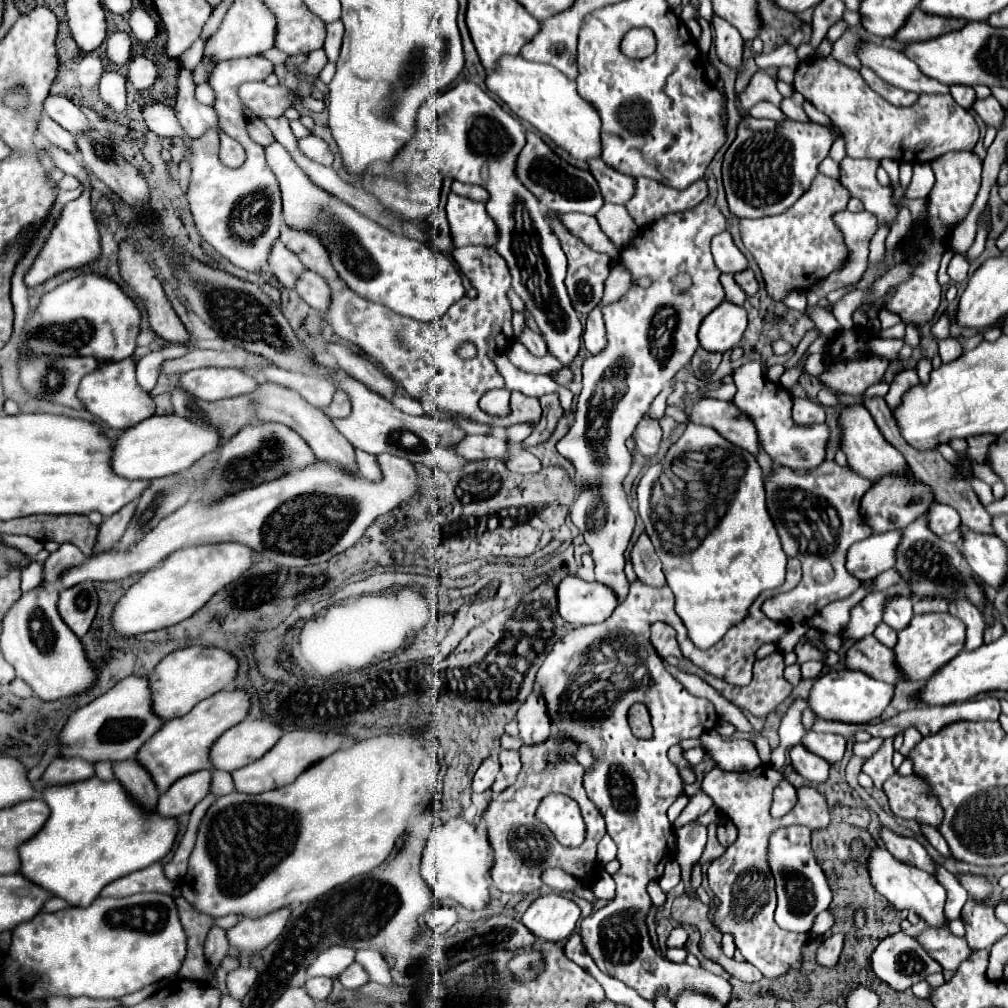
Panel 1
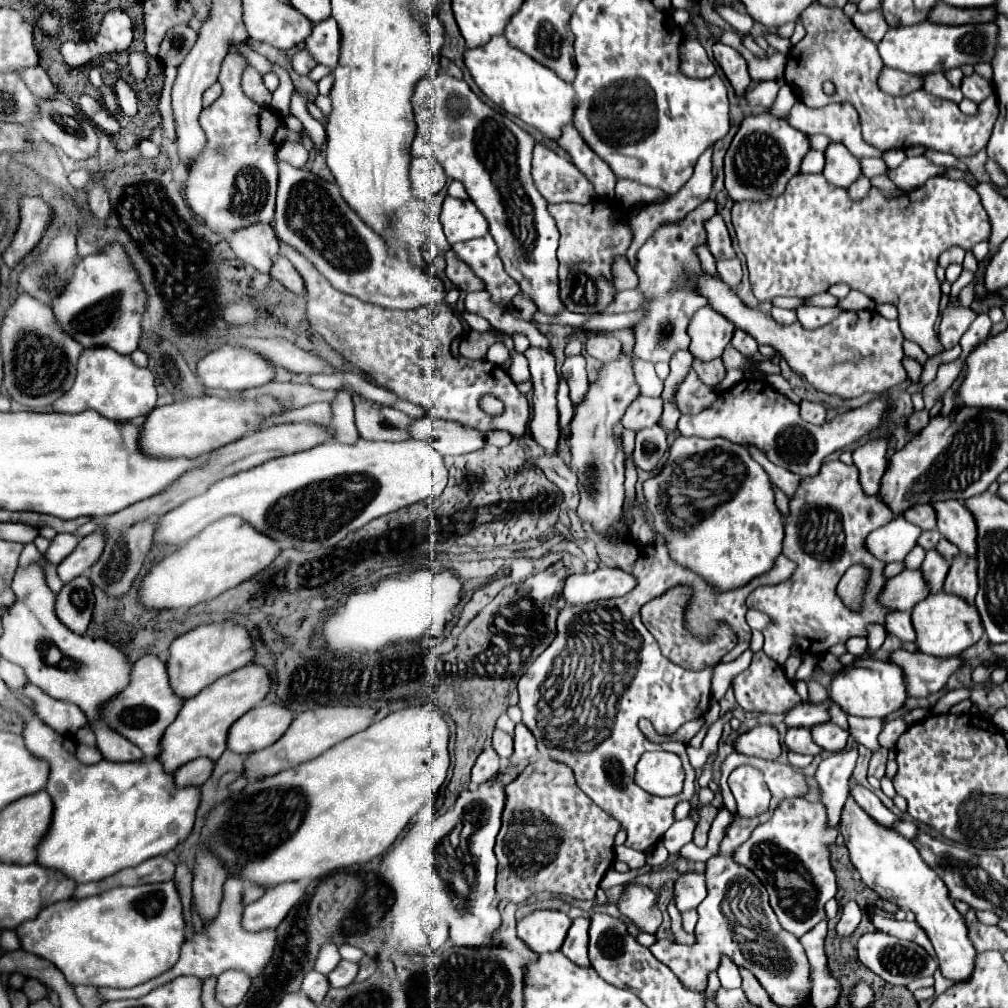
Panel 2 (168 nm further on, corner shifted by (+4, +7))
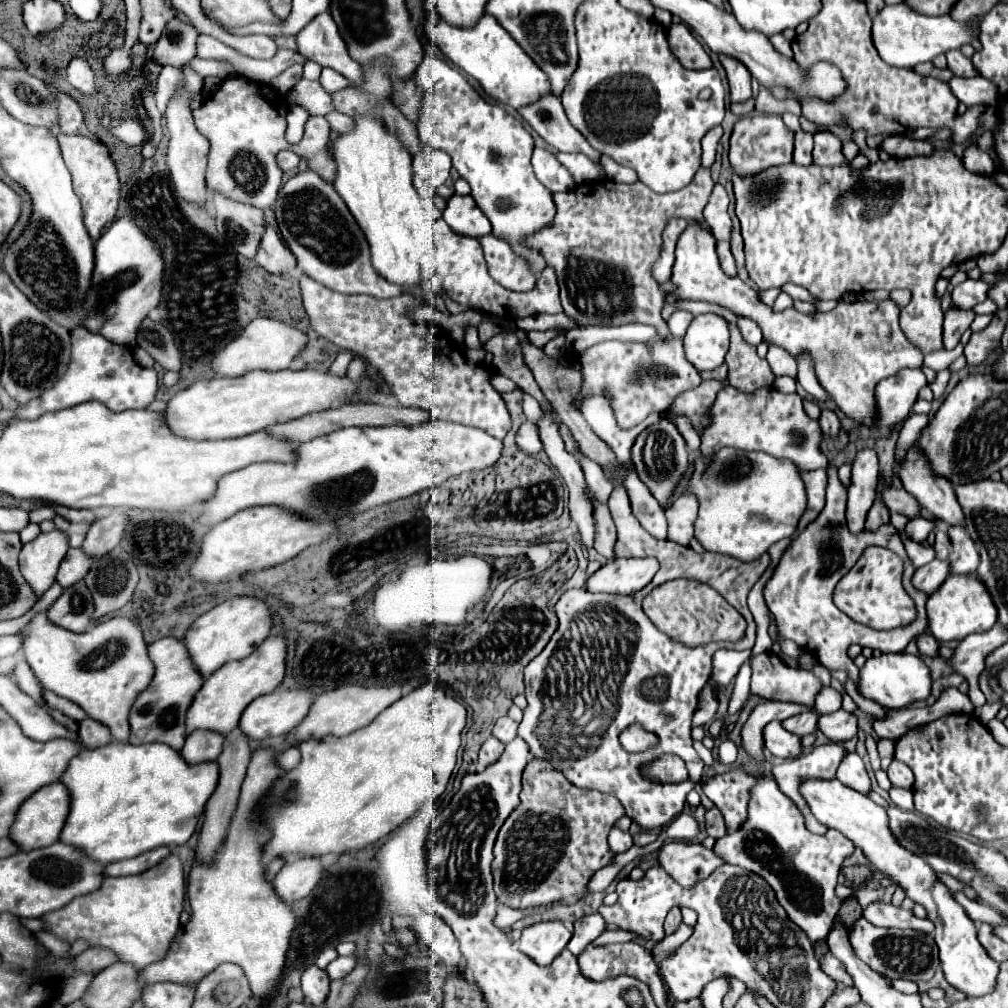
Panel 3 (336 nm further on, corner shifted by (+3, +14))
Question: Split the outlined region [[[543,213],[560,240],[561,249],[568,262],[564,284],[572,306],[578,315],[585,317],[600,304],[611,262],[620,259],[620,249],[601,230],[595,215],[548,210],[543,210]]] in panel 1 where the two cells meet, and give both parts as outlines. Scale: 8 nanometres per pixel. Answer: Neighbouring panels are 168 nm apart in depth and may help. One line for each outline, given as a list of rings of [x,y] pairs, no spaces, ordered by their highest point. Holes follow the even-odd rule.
[[[543,210],[544,218],[551,222],[552,219],[560,221],[564,228],[567,228],[573,236],[582,240],[592,250],[605,253],[610,256],[610,261],[620,259],[620,249],[611,242],[609,236],[599,227],[595,215],[583,214],[580,212],[559,212]]]
[[[552,219],[550,225],[557,239],[560,240],[561,249],[565,253],[568,262],[564,284],[572,306],[578,312],[578,315],[585,317],[600,304],[601,297],[603,296],[604,283],[607,275],[609,275],[611,265],[610,256],[588,248],[588,245],[573,236],[567,228],[564,228],[564,225],[561,225],[560,221]]]

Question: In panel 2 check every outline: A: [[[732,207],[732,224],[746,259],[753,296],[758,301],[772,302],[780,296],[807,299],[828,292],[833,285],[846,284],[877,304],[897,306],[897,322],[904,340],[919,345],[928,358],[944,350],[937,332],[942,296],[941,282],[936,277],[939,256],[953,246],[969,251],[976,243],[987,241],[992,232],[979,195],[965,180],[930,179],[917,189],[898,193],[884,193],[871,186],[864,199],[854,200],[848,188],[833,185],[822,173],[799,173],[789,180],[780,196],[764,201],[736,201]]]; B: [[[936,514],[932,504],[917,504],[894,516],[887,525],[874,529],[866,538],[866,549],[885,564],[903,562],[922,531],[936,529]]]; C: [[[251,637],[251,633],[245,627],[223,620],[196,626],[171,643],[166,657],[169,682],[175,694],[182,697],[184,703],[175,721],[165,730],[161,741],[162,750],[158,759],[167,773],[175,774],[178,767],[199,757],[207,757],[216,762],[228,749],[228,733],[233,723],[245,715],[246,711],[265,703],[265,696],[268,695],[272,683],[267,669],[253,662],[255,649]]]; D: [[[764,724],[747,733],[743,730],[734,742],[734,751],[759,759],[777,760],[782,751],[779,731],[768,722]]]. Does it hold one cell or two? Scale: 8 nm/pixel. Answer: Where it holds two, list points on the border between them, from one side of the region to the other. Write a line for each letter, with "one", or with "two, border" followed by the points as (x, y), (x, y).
A: one
B: two, border (901, 515), (912, 522), (922, 530)
C: two, border (252, 662), (248, 662), (240, 668), (219, 676), (193, 696), (184, 700)
D: one

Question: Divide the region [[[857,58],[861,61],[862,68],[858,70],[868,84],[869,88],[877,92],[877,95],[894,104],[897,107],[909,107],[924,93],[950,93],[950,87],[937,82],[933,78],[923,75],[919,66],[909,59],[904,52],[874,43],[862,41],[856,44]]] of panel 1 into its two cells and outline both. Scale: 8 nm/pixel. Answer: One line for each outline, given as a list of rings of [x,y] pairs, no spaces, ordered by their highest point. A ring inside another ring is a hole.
[[[862,41],[856,44],[857,58],[862,67],[869,68],[888,84],[897,88],[924,93],[950,93],[950,87],[923,75],[919,66],[904,52],[874,43]]]
[[[862,67],[858,72],[869,88],[872,88],[873,91],[877,92],[877,95],[897,107],[909,107],[919,99],[920,94],[888,84],[869,68]]]

